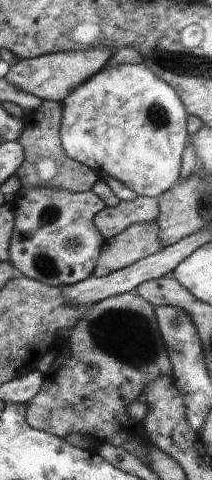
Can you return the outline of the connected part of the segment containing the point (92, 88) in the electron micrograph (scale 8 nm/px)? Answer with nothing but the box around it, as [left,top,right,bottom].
[59,65,189,198]

